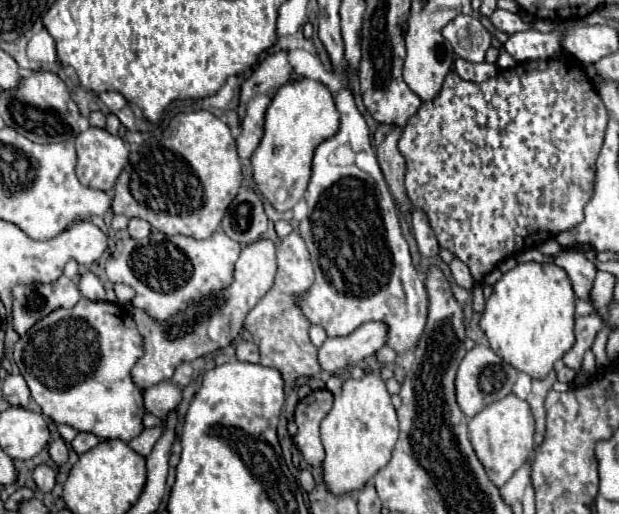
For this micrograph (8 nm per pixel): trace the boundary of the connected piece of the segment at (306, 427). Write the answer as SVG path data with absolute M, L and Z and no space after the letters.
M315 390L305 396L295 410L297 434L291 438L309 466L321 466L325 452L319 438L319 424L333 406L333 394L329 390Z

